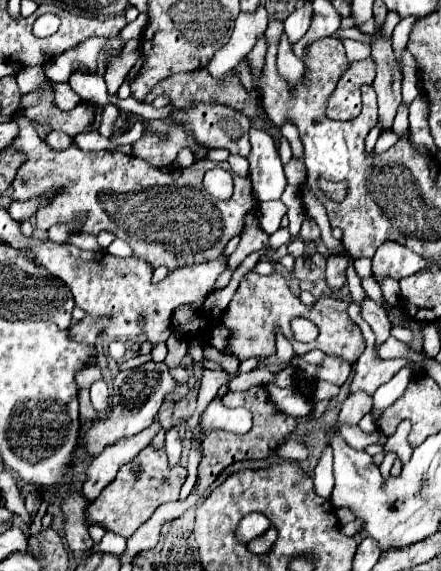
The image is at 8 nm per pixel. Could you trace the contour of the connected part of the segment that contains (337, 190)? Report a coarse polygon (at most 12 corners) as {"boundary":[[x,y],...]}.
{"boundary":[[319,179],[319,189],[331,201],[347,197],[347,183]]}

